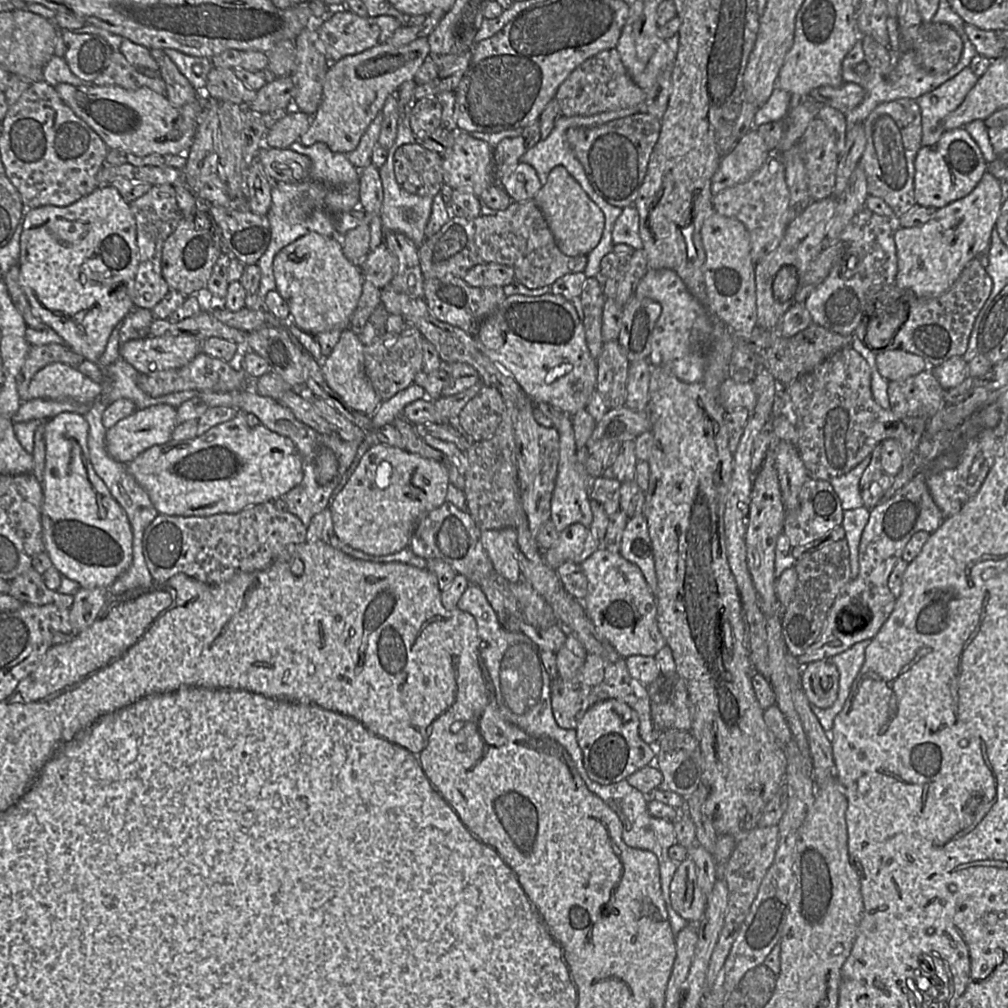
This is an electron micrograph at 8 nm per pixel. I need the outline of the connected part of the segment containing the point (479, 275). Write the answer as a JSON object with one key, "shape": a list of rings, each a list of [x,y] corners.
{"shape":[[[495,263],[478,264],[467,271],[463,280],[473,287],[505,287],[516,281],[514,270]]]}

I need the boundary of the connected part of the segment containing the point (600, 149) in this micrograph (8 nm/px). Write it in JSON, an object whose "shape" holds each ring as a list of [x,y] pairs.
{"shape":[[[640,112],[598,126],[572,128],[567,132],[570,149],[582,164],[591,187],[610,205],[622,209],[633,205],[659,139],[661,124],[660,119]]]}

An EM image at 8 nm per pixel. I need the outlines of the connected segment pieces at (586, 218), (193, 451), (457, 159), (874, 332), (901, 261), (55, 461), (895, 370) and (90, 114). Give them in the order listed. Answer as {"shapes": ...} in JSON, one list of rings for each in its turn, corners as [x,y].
{"shapes":[[[[556,166],[550,171],[533,201],[543,213],[563,254],[570,257],[587,256],[600,242],[605,225],[604,214],[563,166]]],[[[238,409],[231,420],[213,426],[202,435],[153,446],[126,464],[128,472],[148,493],[158,513],[183,517],[236,514],[251,506],[276,501],[302,481],[302,459],[291,439],[272,432],[262,424],[250,427],[247,415]]],[[[456,128],[454,144],[443,154],[443,182],[452,189],[469,189],[477,197],[495,183],[493,148]]],[[[891,304],[871,316],[866,326],[866,342],[872,349],[883,349],[890,344],[908,316],[904,304]]],[[[986,171],[968,195],[938,209],[925,224],[898,229],[894,234],[898,267],[895,285],[900,289],[912,291],[918,298],[936,298],[945,293],[958,279],[967,263],[989,246],[1003,201],[1000,182]]],[[[63,412],[44,422],[45,467],[41,483],[43,490],[43,499],[41,503],[41,524],[44,551],[48,553],[52,565],[60,572],[60,574],[77,582],[80,587],[87,589],[108,589],[114,581],[129,568],[132,562],[133,534],[127,514],[120,504],[113,498],[109,489],[103,480],[97,475],[91,464],[88,448],[89,425],[84,415],[73,412]]],[[[900,349],[878,353],[876,364],[881,376],[889,382],[905,380],[929,367],[921,356]]],[[[60,83],[54,88],[62,101],[100,136],[109,150],[119,149],[136,156],[181,155],[189,152],[202,111],[202,99],[176,107],[165,95],[146,87],[128,90],[115,85],[82,83],[73,86]]]]}

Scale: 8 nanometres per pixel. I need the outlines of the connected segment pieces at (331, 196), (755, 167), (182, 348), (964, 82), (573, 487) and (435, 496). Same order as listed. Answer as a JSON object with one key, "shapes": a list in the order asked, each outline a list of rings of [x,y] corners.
{"shapes":[[[[295,141],[290,148],[311,161],[310,179],[330,187],[331,190],[324,199],[322,208],[330,214],[350,213],[359,206],[360,178],[362,170],[355,168],[348,159],[348,154],[333,152],[323,142],[316,142],[311,146],[304,146]]],[[[753,128],[722,158],[711,181],[713,195],[742,183],[753,176],[765,164],[770,150],[764,138]]],[[[147,336],[119,345],[119,354],[138,372],[181,368],[201,352],[203,341],[189,336]]],[[[969,66],[934,90],[915,99],[921,110],[921,146],[935,144],[945,132],[942,120],[963,102],[977,77]]],[[[561,418],[561,424],[557,430],[559,433],[559,464],[555,488],[551,498],[550,520],[554,523],[558,532],[574,523],[581,523],[586,527],[590,527],[593,514],[589,493],[592,488],[593,477],[578,462],[576,441],[570,421],[567,418]]],[[[373,444],[329,505],[334,533],[344,544],[369,555],[398,552],[409,545],[422,517],[447,501],[449,484],[444,465],[402,448]]]]}

